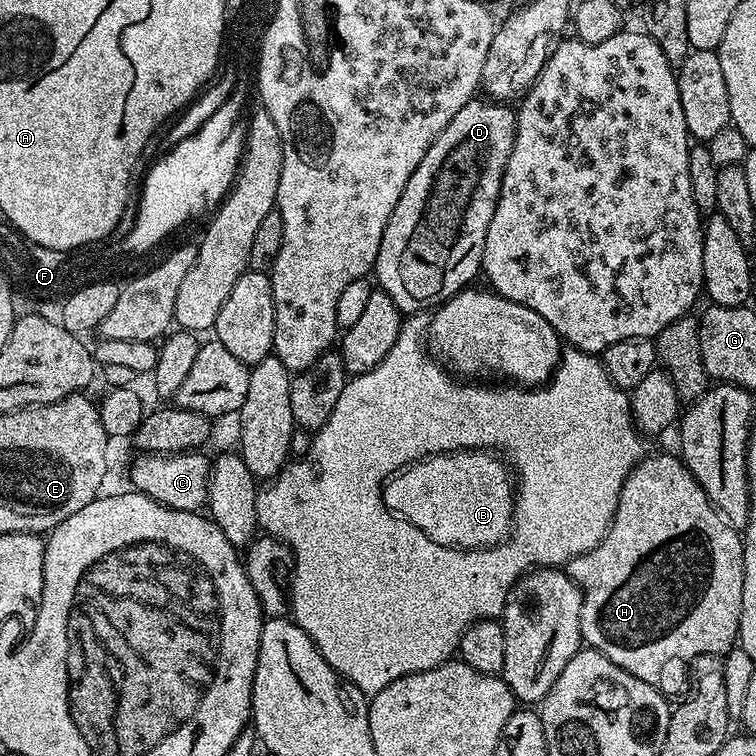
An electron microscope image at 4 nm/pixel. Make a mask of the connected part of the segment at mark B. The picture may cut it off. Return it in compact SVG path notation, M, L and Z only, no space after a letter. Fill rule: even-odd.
M488 450L442 452L401 468L383 485L384 505L388 511L409 520L434 542L447 548L492 548L495 544L503 544L514 523L514 476L501 457L500 461L490 453Z

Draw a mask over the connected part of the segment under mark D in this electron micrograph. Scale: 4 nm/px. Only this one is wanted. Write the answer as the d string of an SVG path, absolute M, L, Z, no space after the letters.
M474 98L450 118L450 126L438 134L422 162L418 162L418 170L410 174L410 182L406 182L406 190L402 190L402 198L398 198L394 214L390 214L390 222L386 222L374 269L379 291L390 294L402 314L424 314L427 308L435 310L469 287L475 276L481 275L486 230L490 230L490 218L494 218L494 206L515 137L516 113L507 103Z

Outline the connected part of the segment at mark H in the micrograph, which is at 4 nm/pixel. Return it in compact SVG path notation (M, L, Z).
M645 455L644 459L633 468L632 473L624 479L624 485L620 491L620 501L616 507L616 513L612 519L612 525L608 527L608 533L604 541L586 555L569 560L566 571L575 584L580 585L584 601L582 602L582 614L580 615L580 635L583 643L589 648L596 648L614 666L622 666L634 678L642 678L650 686L654 686L659 692L667 693L668 676L676 676L680 672L680 664L691 665L699 656L723 657L737 643L740 635L740 619L742 618L742 582L744 581L744 542L741 533L733 528L723 516L717 512L716 507L708 501L708 496L698 486L698 482L690 474L690 470L684 465L679 455L652 456Z

